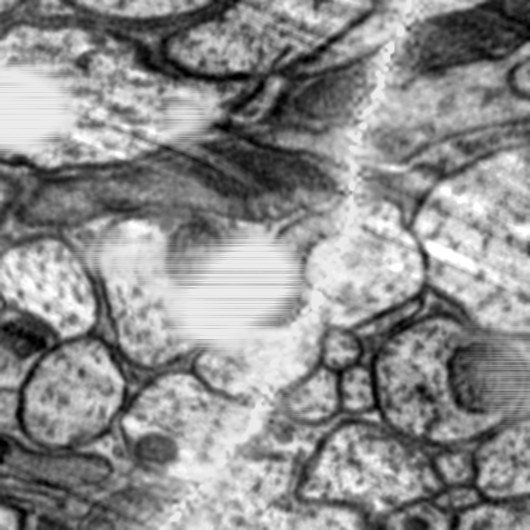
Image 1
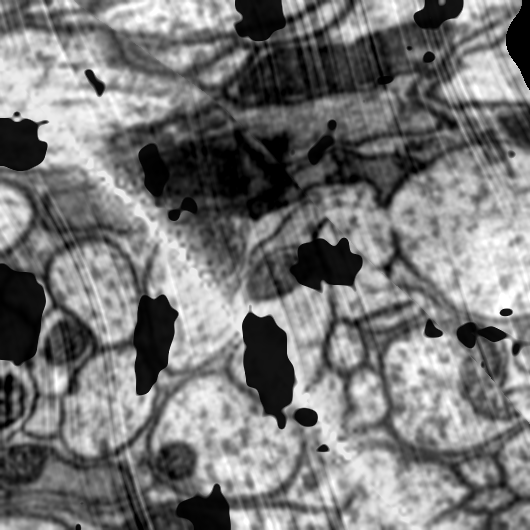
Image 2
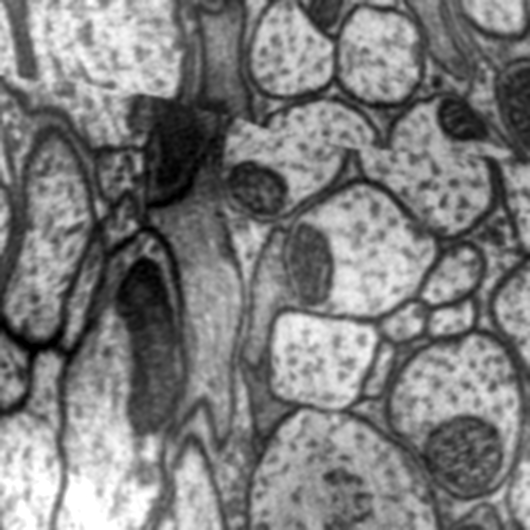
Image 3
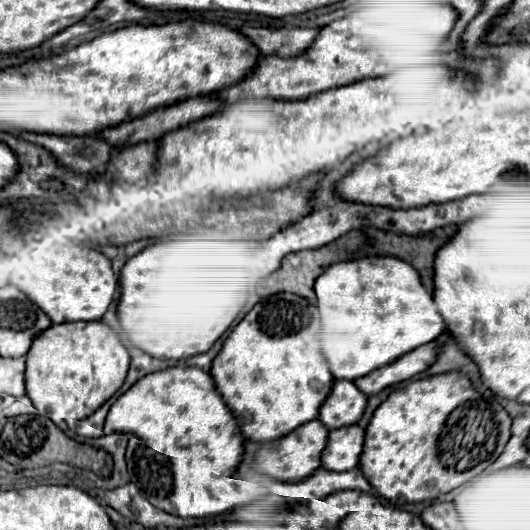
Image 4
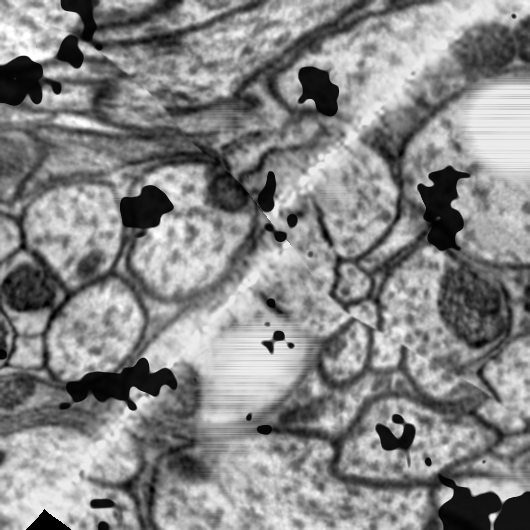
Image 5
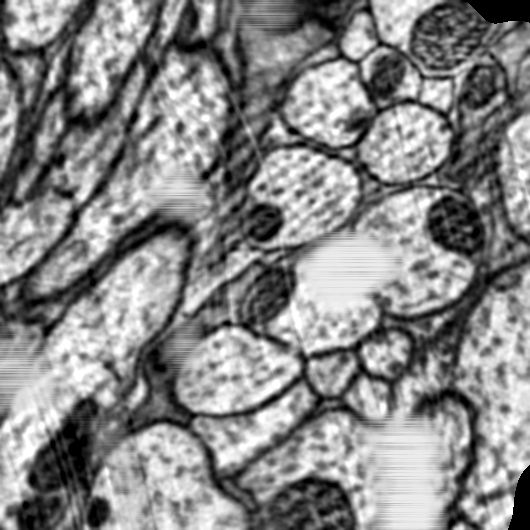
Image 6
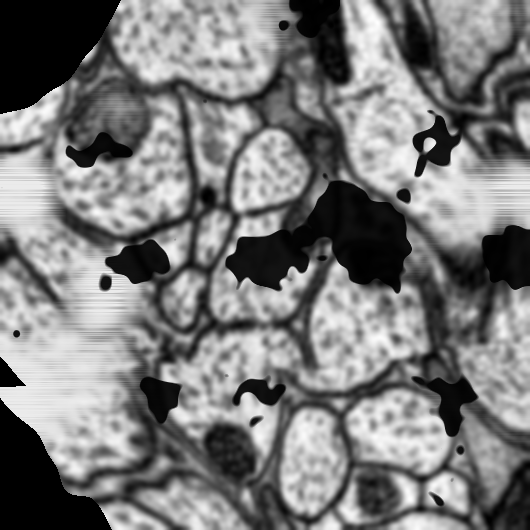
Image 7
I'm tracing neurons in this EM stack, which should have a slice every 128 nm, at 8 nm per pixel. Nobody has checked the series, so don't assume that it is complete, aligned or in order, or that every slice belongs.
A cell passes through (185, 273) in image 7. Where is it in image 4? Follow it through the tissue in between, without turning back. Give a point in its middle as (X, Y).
(295, 457)

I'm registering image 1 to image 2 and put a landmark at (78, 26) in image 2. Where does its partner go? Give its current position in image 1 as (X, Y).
(76, 33)

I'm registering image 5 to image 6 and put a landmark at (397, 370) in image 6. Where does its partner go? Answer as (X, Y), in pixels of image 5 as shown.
(359, 371)

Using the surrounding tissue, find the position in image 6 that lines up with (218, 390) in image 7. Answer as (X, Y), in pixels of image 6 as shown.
(410, 261)

